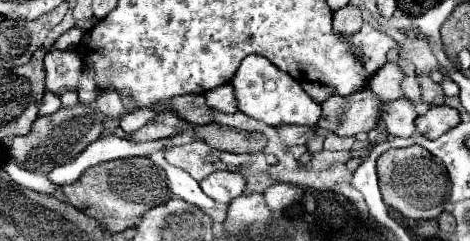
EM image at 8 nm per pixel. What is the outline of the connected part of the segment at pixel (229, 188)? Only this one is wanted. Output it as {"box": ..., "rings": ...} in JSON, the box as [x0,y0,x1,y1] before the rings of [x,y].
{"box":[200,171,246,205],"rings":[[[214,171],[200,181],[202,191],[212,197],[216,203],[228,205],[230,199],[238,197],[246,189],[246,181],[242,175],[232,171]]]}

